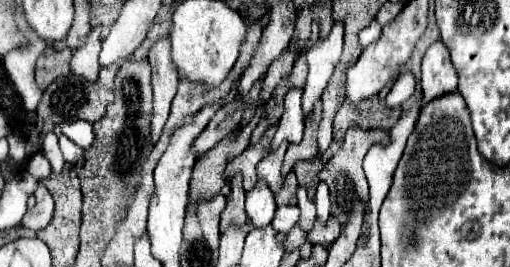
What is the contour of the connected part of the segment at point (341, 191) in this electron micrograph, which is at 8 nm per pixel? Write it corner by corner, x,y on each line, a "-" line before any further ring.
352,128
346,138
342,140
342,148
334,154
334,158
324,166
324,170
320,172
320,180
328,184
330,188
330,198
332,198
332,216
342,224
342,228
346,226
352,208
360,202
364,206
364,214
368,214
368,184
362,172
362,158
368,152
368,148
372,148
374,144
382,144
386,146
386,142
390,136
386,132
362,132
360,128

